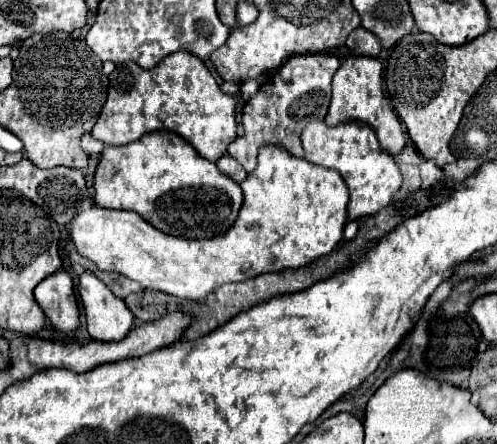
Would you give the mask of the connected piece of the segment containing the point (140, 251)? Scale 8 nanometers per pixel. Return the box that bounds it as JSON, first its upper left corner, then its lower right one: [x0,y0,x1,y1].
[69,145,349,301]

